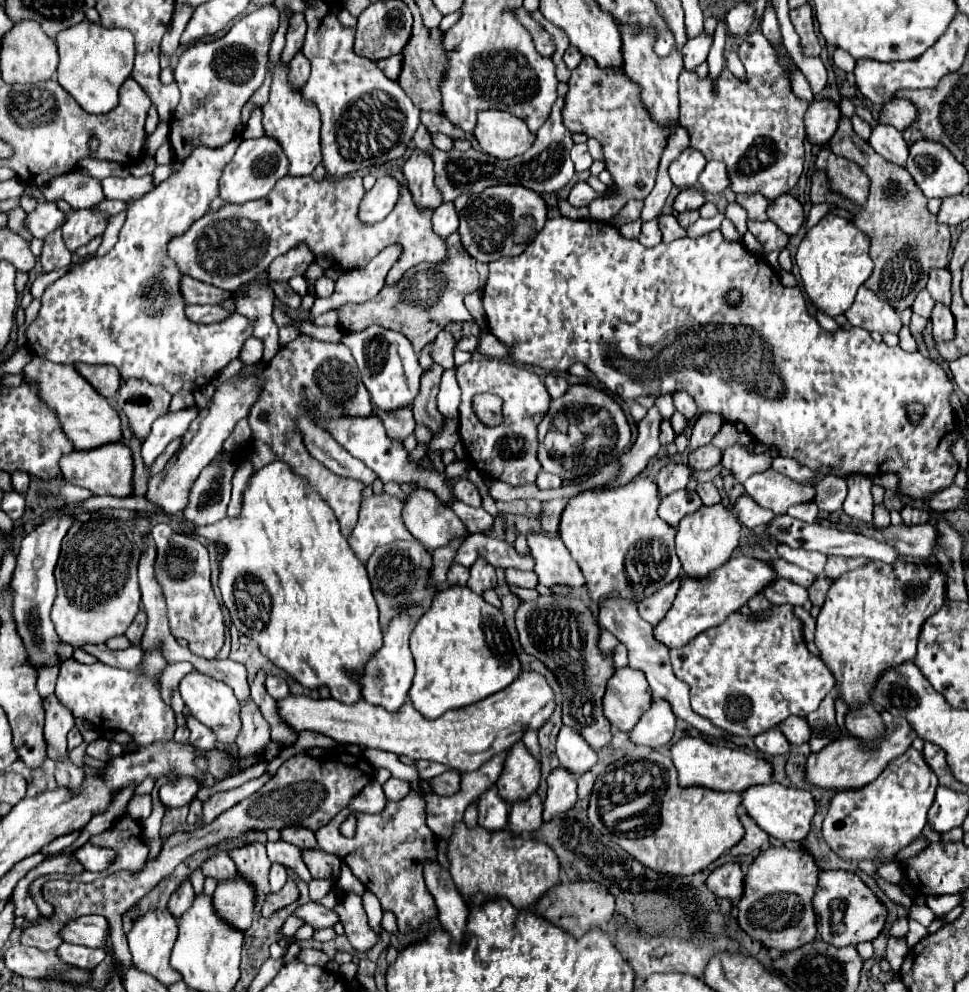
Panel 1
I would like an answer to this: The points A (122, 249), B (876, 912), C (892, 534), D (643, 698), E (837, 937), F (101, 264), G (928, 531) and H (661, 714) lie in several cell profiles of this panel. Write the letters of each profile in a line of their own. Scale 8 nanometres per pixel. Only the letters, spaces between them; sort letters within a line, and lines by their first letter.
A F
B E
C G
D
H

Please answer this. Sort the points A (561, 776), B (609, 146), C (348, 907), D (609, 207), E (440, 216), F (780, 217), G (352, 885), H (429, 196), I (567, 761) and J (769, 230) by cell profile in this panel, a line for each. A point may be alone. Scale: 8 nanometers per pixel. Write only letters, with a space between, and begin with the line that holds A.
A
B D
C
E
F
G
H
I
J

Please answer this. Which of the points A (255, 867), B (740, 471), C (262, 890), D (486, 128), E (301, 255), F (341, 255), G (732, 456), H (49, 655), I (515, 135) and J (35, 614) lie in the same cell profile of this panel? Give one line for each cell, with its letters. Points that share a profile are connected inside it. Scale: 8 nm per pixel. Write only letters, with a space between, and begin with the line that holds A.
A C
B G
D I
E
F
H J

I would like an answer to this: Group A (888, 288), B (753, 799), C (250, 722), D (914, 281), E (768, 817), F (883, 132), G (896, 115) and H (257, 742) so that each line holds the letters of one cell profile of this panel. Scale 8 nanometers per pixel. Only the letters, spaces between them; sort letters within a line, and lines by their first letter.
A D
B E
C H
F
G

